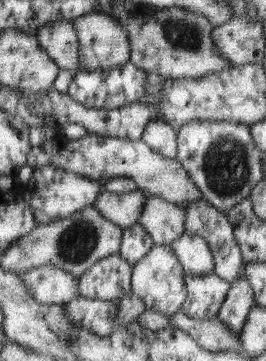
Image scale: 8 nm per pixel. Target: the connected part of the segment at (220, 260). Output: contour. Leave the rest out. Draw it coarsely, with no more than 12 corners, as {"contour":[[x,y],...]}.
{"contour":[[205,198],[181,207],[185,230],[207,241],[213,273],[230,286],[244,261],[226,212]]}

